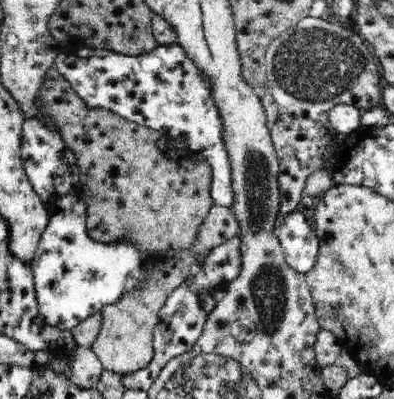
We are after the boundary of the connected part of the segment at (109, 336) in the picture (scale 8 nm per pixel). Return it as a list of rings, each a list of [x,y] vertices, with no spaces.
[[[51,67],[45,75],[44,81],[40,86],[37,93],[37,99],[39,99],[39,105],[41,105],[41,111],[48,113],[53,122],[58,125],[59,131],[61,132],[62,139],[65,144],[74,152],[76,161],[78,162],[78,169],[80,170],[78,192],[82,196],[82,201],[85,203],[87,209],[87,225],[86,232],[91,238],[102,243],[116,243],[116,241],[127,241],[140,253],[155,254],[157,257],[152,259],[151,262],[151,273],[152,275],[143,279],[143,282],[133,292],[125,293],[117,302],[110,305],[105,305],[100,311],[93,313],[90,317],[87,317],[84,322],[81,322],[71,330],[74,340],[77,345],[82,345],[84,348],[91,348],[94,354],[99,358],[101,365],[109,371],[116,372],[119,374],[128,374],[136,372],[148,367],[154,358],[154,344],[153,344],[153,332],[154,328],[160,322],[158,311],[164,305],[166,299],[173,289],[176,289],[181,283],[186,281],[186,278],[192,273],[196,267],[200,267],[201,263],[205,260],[209,251],[224,243],[226,240],[236,237],[239,233],[239,225],[235,215],[231,213],[231,208],[227,208],[214,203],[212,196],[210,195],[210,184],[211,184],[211,167],[206,163],[206,159],[200,155],[200,153],[188,153],[181,155],[173,147],[170,139],[159,131],[154,131],[143,125],[138,125],[134,122],[124,120],[120,116],[116,116],[116,113],[109,109],[98,107],[98,109],[90,107],[85,101],[80,99],[80,96],[74,91],[74,88],[70,85],[69,81],[54,67]]]

